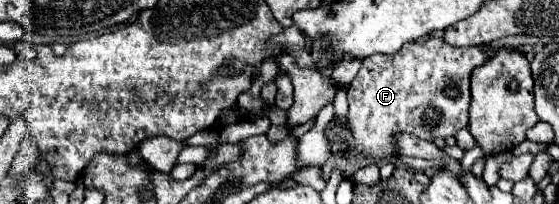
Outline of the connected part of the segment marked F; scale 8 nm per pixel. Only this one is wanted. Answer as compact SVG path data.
M431 37L425 43L409 41L399 51L391 55L375 53L367 57L357 73L357 77L351 81L347 89L349 99L349 125L351 131L341 127L339 121L333 121L327 129L327 137L331 137L331 129L339 129L339 133L347 133L347 141L351 141L351 153L361 153L365 157L375 159L393 159L397 155L395 141L391 141L391 133L399 129L399 133L415 133L417 137L423 137L427 141L433 141L435 137L451 137L459 129L467 127L469 123L469 77L471 71L479 65L483 65L491 55L483 51L481 47L453 47L445 43L443 37Z

